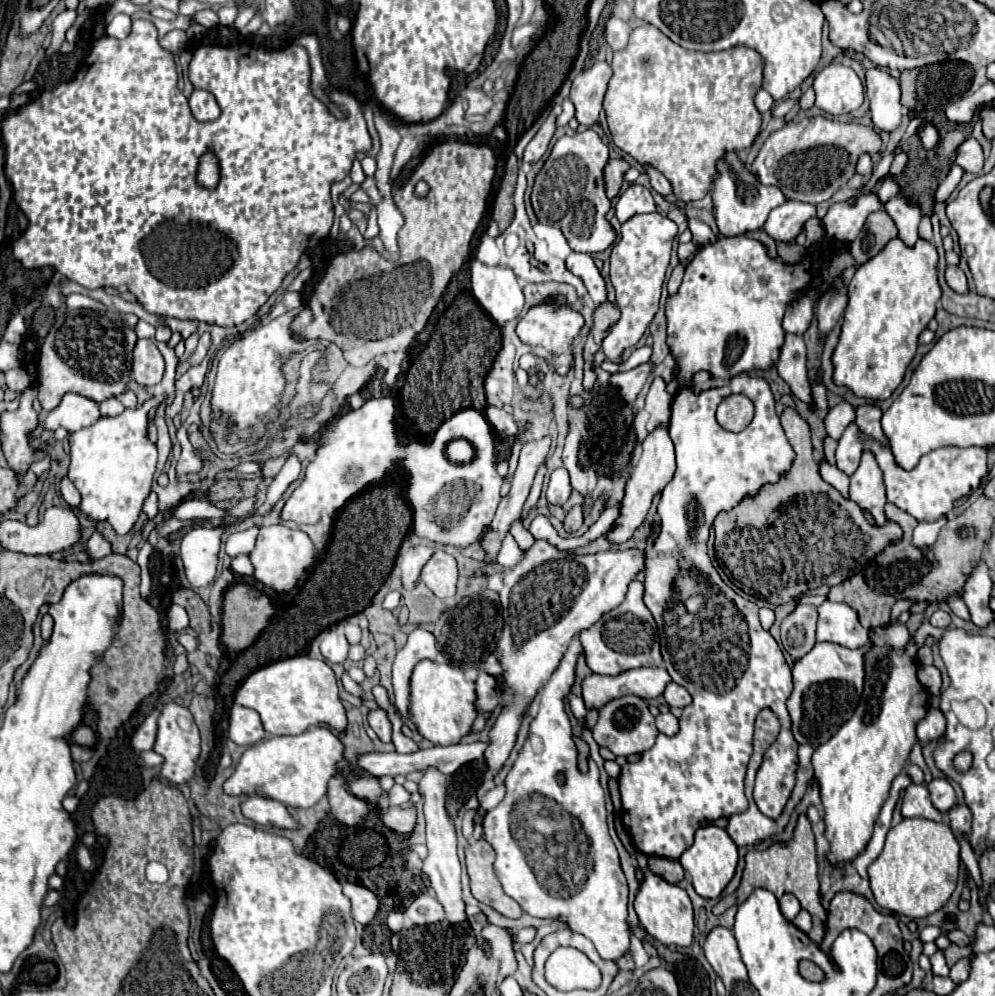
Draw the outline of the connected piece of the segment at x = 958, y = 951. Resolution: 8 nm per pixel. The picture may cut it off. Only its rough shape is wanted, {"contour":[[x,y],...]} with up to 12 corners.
{"contour":[[949,945],[945,951],[951,951],[951,965],[959,959],[973,953],[971,947]]}

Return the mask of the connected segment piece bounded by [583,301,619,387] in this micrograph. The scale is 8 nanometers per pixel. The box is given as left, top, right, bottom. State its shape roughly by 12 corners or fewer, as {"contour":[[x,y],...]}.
{"contour":[[611,301],[593,313],[593,327],[587,335],[585,387],[593,387],[593,353],[601,349],[605,331],[619,319]]}

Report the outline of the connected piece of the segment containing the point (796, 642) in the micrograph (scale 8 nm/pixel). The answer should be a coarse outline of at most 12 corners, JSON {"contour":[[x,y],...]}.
{"contour":[[799,603],[781,623],[795,661],[815,647],[815,607]]}

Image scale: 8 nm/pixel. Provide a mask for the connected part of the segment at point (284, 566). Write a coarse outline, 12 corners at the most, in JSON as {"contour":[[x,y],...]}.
{"contour":[[261,525],[255,579],[291,591],[315,561],[307,533]]}

